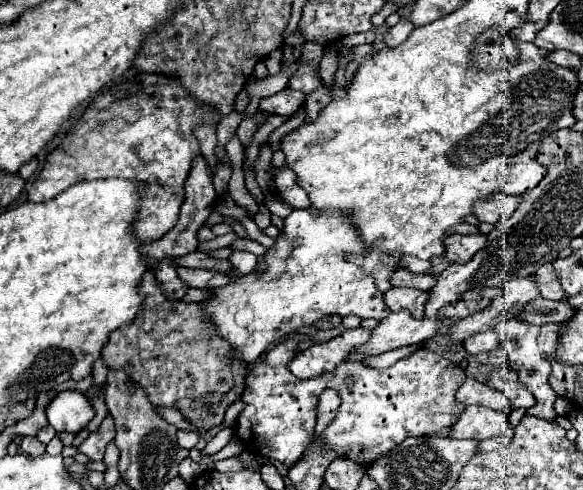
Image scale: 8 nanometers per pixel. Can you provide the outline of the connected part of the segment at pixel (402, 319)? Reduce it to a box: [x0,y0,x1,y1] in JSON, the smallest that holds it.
[352,310,442,354]

